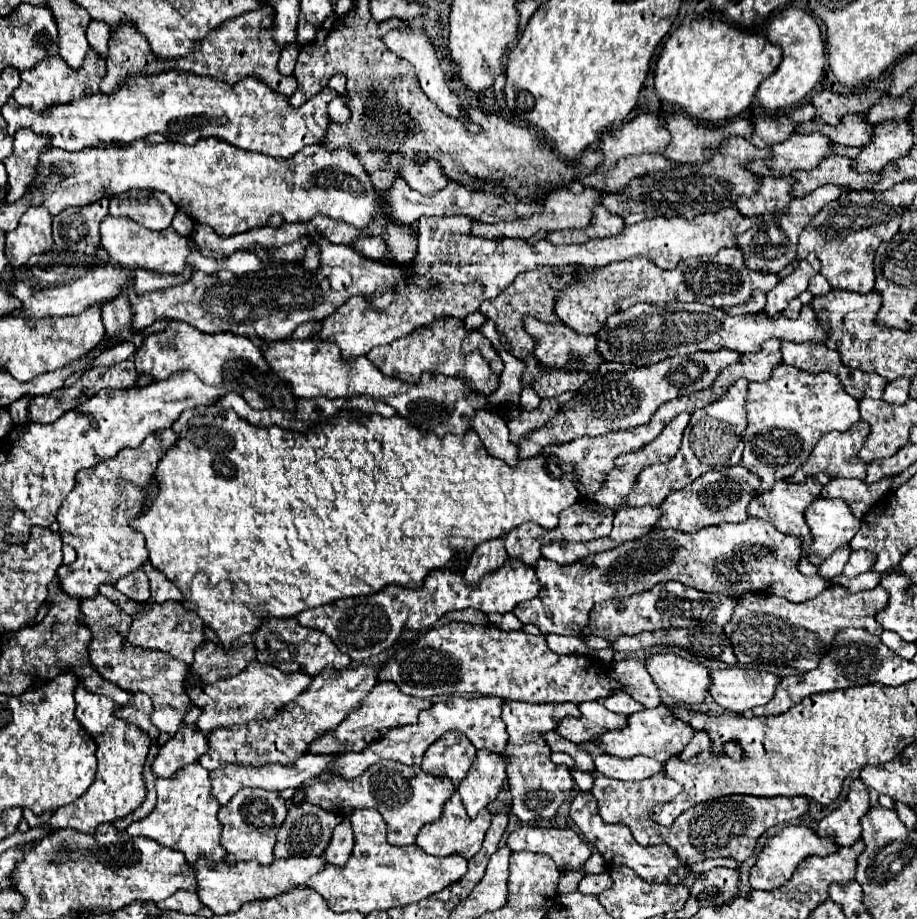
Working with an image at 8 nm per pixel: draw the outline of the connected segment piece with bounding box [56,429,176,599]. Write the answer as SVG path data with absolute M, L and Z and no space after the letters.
M162 429L146 437L136 449L122 449L116 457L104 459L90 469L82 469L76 477L74 491L58 509L58 533L66 545L72 545L78 559L68 569L58 569L58 587L74 599L94 597L102 583L116 583L120 577L142 567L148 559L146 543L130 527L130 519L142 513L146 493L156 495L154 471L164 451L176 441L172 429Z

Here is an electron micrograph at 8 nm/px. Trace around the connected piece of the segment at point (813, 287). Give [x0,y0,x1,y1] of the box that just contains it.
[808,273,832,296]

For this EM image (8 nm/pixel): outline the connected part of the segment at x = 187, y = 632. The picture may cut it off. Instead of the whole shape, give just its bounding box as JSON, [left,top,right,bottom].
[126,601,204,663]

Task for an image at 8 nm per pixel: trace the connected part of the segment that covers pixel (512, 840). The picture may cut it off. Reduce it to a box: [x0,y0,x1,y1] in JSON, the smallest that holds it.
[506,825,592,873]

